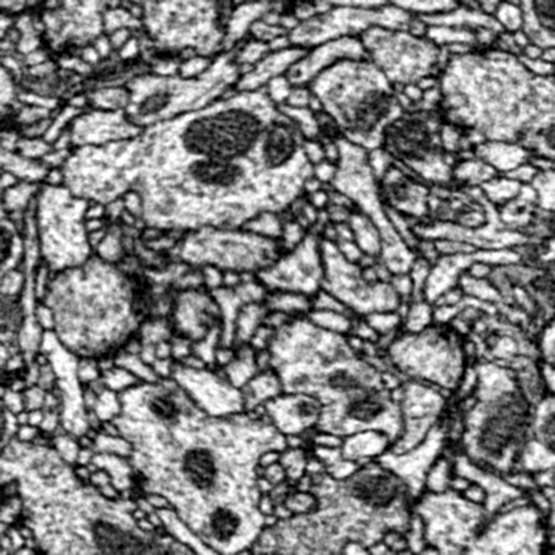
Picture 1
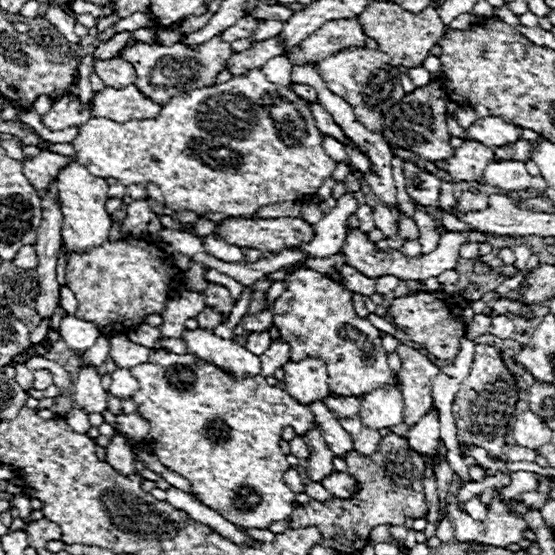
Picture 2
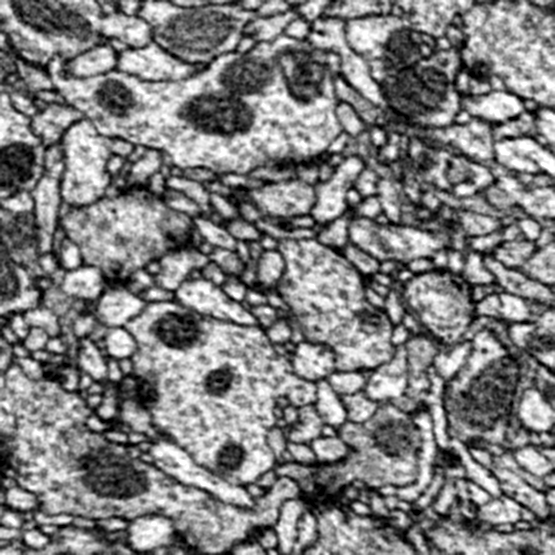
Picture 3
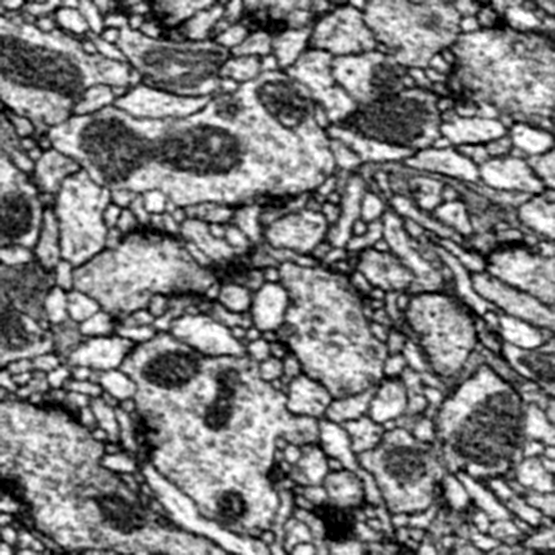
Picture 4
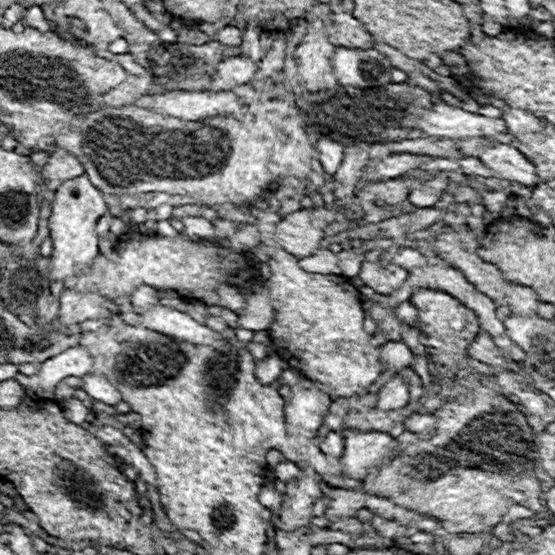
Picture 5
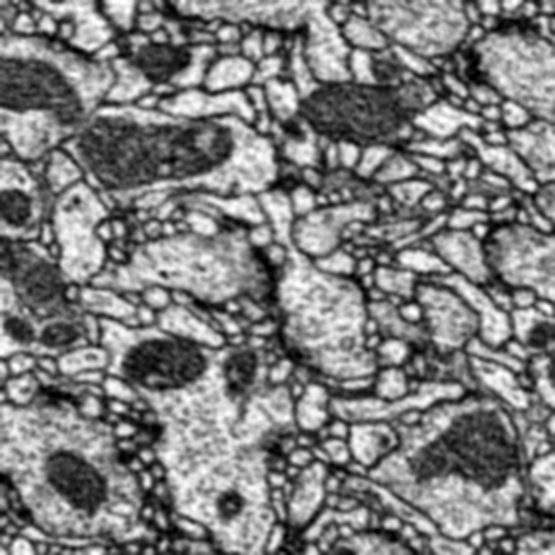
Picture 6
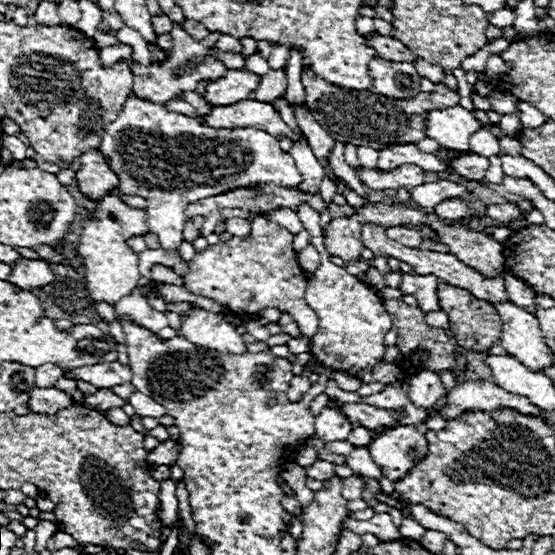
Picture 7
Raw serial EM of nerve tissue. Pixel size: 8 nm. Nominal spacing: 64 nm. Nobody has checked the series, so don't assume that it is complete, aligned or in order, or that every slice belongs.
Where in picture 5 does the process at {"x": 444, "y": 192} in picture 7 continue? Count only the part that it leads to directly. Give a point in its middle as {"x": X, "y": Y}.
{"x": 394, "y": 192}

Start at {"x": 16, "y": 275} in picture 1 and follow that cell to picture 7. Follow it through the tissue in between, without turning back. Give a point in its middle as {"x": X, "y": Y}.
{"x": 6, "y": 255}

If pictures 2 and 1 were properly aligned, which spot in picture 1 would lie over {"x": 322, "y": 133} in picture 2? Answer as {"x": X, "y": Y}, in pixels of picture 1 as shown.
{"x": 310, "y": 143}

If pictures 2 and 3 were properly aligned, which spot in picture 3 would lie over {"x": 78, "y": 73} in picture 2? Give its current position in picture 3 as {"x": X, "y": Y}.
{"x": 94, "y": 28}

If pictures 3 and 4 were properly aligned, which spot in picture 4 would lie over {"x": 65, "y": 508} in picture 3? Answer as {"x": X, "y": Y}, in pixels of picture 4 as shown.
{"x": 83, "y": 543}

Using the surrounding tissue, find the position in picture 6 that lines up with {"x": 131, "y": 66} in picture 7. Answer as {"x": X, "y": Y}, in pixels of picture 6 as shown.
{"x": 115, "y": 67}

